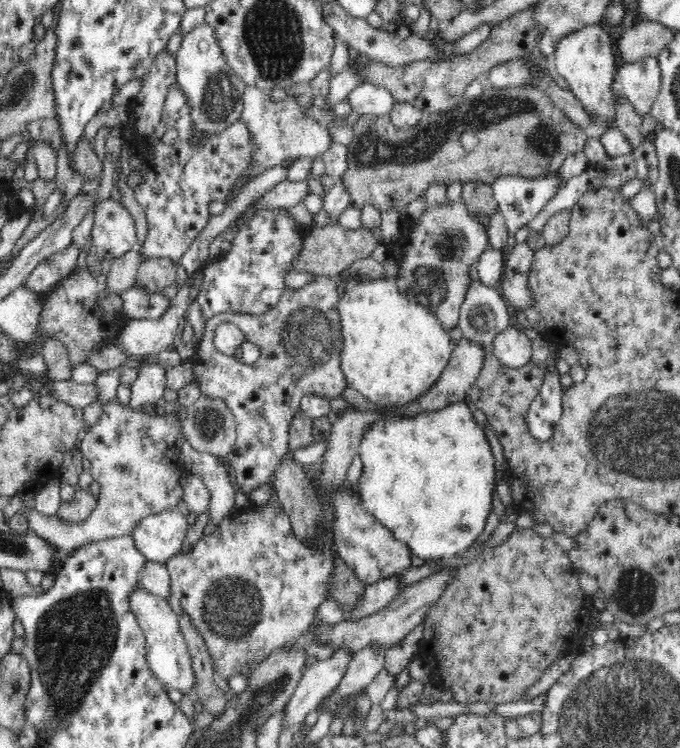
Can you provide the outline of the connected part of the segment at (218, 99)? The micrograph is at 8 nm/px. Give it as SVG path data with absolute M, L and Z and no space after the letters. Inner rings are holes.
M208 23L196 26L182 37L180 48L174 56L177 64L176 83L188 99L190 120L195 130L193 136L198 140L204 138L204 132L221 133L241 118L246 84L231 72L214 29Z

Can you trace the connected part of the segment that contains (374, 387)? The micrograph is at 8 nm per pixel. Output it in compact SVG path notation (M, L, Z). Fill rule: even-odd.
M384 277L352 284L346 288L336 304L344 338L341 368L348 387L358 390L370 402L386 407L408 404L434 386L446 369L455 344L450 339L449 331L442 327L433 313L400 292L396 279Z

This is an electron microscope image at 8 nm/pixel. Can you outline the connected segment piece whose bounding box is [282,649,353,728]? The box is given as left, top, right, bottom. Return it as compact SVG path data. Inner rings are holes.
M335 649L329 658L318 661L310 667L304 667L298 686L284 708L282 728L299 726L308 713L317 711L320 700L344 678L352 657L353 654L346 649Z

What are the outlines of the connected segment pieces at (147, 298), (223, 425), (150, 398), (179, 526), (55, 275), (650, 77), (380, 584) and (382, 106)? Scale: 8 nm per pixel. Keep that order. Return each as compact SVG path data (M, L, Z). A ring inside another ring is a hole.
M143 287L125 290L120 297L123 300L123 312L132 320L154 320L160 318L171 307L172 302L161 293L148 293Z
M206 395L200 396L192 406L187 407L187 416L183 417L182 421L185 441L198 452L207 452L223 459L232 450L237 440L232 411L222 399L212 399Z
M156 364L142 366L130 389L116 391L118 403L135 408L142 407L142 404L155 404L163 397L166 388L165 373L166 370Z
M167 509L164 512L145 516L131 530L131 535L137 549L145 556L147 561L165 563L171 556L180 553L182 540L188 534L188 528L189 524L186 516L182 515L178 509Z
M74 243L54 252L40 262L25 280L26 286L34 293L49 292L63 277L68 276L78 260L78 247Z
M657 56L618 67L613 88L616 103L622 97L630 102L641 117L649 114L661 88L661 68Z
M394 576L380 580L371 585L365 586L364 599L350 610L346 616L351 620L360 620L364 616L370 616L384 608L395 596L406 587L406 584L399 582L399 576Z
M370 82L360 84L346 99L359 115L390 115L397 102L386 88Z

